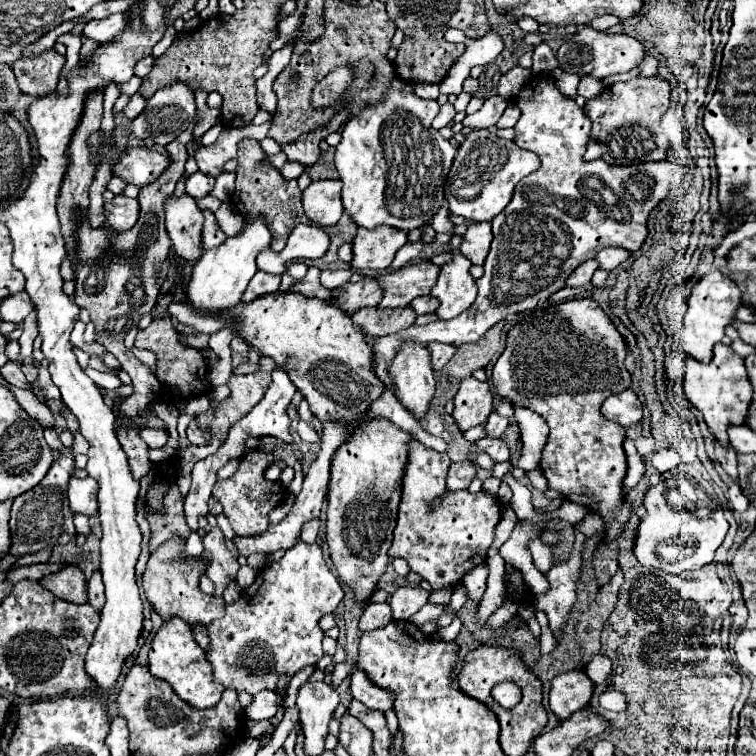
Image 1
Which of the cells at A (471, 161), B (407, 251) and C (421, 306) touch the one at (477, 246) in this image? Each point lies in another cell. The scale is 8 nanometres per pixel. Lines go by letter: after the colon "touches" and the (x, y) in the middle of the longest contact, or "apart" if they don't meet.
A: touches (480, 222)
B: apart
C: apart

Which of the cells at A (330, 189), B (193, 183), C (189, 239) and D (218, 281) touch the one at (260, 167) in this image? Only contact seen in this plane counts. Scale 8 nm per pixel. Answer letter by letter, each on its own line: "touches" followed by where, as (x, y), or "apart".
A: touches (302, 206)
B: apart
C: apart
D: touches (267, 225)

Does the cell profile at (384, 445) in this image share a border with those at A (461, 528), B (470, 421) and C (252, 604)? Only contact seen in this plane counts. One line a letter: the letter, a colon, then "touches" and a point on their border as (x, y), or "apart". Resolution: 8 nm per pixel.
A: touches (399, 500)
B: apart
C: touches (338, 577)

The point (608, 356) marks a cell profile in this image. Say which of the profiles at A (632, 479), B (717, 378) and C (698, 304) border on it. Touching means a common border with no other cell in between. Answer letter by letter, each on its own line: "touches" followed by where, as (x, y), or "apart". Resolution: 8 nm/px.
A: touches (626, 462)
B: apart
C: apart

